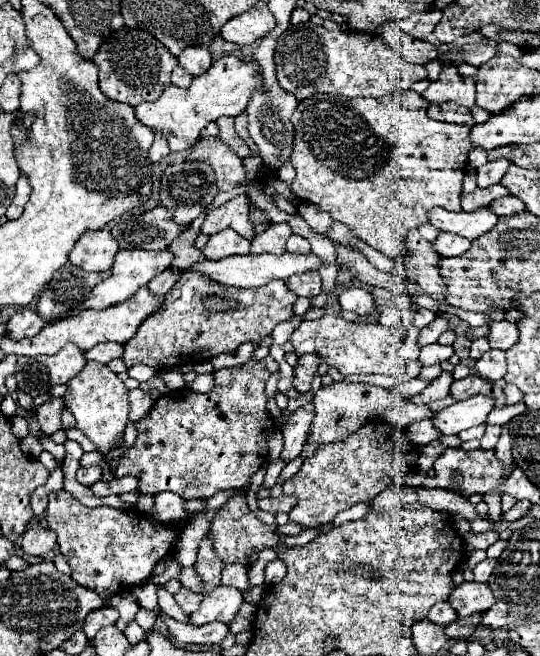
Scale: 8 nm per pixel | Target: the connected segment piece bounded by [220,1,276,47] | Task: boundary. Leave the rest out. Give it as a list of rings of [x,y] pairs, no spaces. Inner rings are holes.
[[[258,1],[246,13],[236,15],[234,19],[226,21],[220,35],[224,41],[244,47],[244,45],[252,45],[252,43],[260,41],[266,33],[270,33],[274,29],[274,25],[276,25],[276,21],[274,21],[274,15],[270,13],[268,5],[264,1]]]

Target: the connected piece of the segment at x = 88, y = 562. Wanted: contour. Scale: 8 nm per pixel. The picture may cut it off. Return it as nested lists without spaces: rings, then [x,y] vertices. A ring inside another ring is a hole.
[[[64,489],[50,493],[46,509],[48,527],[58,533],[58,549],[72,569],[70,577],[78,585],[98,593],[104,605],[108,605],[118,591],[132,589],[150,579],[156,563],[174,551],[174,545],[190,519],[192,517],[186,517],[176,525],[164,525],[154,523],[142,511],[122,511],[114,507],[90,509]]]

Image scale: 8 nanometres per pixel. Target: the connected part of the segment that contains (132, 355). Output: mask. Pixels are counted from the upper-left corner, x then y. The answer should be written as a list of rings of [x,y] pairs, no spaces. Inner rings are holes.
[[[184,271],[178,283],[166,295],[162,313],[148,317],[140,325],[136,337],[124,345],[122,361],[128,369],[134,365],[148,365],[154,371],[162,371],[176,365],[194,365],[200,361],[208,361],[220,353],[232,353],[246,341],[260,341],[262,337],[270,335],[280,321],[290,319],[294,315],[294,301],[296,297],[286,289],[286,281],[272,281],[258,289],[226,289],[226,285],[214,285],[212,281],[206,281],[200,273]]]

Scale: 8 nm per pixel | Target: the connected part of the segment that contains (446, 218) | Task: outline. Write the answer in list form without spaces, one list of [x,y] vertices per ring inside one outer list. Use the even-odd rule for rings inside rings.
[[[434,207],[434,209],[430,209],[428,219],[436,229],[456,233],[470,241],[478,239],[482,233],[492,229],[498,221],[498,217],[494,217],[494,213],[490,213],[490,209],[486,209],[486,207],[476,209],[472,213],[466,213],[466,211],[452,213],[442,207]]]

